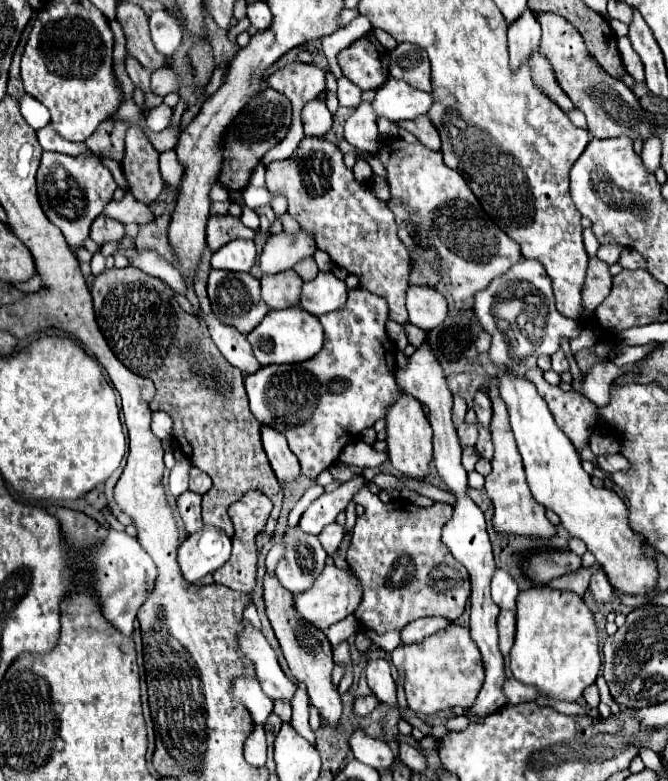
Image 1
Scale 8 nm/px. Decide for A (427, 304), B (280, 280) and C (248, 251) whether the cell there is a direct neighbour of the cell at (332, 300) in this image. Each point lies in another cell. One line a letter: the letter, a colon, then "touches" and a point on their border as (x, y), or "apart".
A: apart
B: touches (300, 294)
C: apart

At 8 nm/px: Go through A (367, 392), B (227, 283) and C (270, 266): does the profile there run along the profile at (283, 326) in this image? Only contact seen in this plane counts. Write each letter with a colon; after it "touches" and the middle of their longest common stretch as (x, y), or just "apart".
A: touches (305, 359)
B: touches (260, 322)
C: apart

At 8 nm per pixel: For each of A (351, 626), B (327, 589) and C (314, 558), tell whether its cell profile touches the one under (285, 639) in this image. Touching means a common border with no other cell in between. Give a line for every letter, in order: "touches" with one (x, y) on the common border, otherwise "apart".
A: touches (327, 638)
B: touches (303, 617)
C: touches (283, 585)

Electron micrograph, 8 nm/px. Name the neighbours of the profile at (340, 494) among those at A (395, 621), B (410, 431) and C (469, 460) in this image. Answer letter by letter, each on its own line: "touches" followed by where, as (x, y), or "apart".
A: touches (358, 491)
B: apart
C: apart

